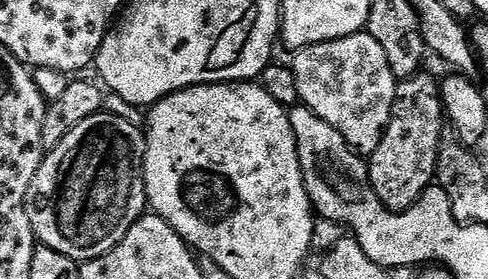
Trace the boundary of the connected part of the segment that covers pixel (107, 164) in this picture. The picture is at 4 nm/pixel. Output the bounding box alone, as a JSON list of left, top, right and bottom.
[27,110,149,262]

